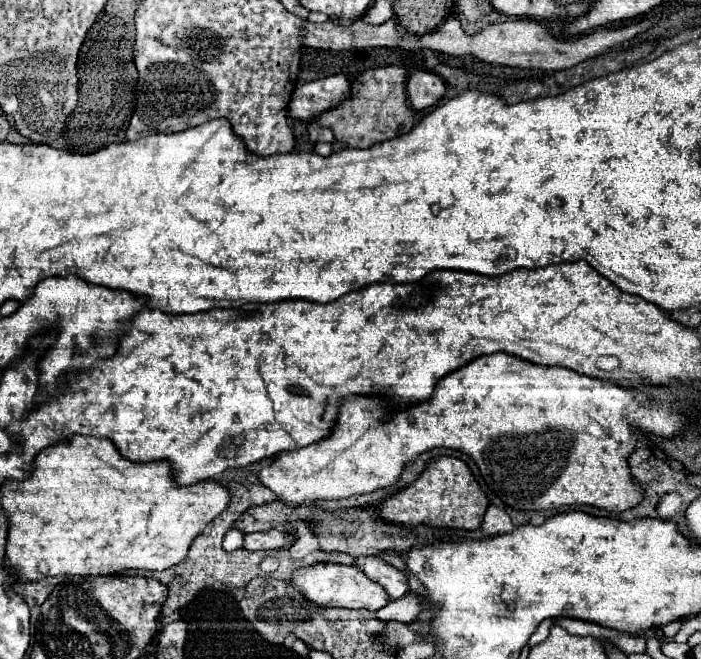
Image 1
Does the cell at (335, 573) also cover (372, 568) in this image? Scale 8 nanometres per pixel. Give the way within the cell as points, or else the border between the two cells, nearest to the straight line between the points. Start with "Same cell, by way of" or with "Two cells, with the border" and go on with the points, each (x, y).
Two cells, with the border (355, 565), (368, 579), (379, 583), (379, 586), (382, 586), (383, 590), (387, 591), (391, 600)

